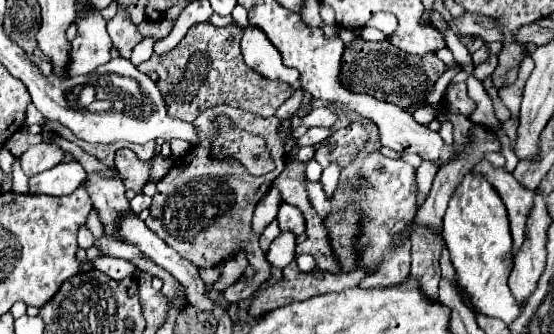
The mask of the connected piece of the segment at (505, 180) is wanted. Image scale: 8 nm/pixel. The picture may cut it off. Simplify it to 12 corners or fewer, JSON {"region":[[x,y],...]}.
{"region":[[488,160],[474,166],[508,210],[512,254],[524,244],[536,192]]}

